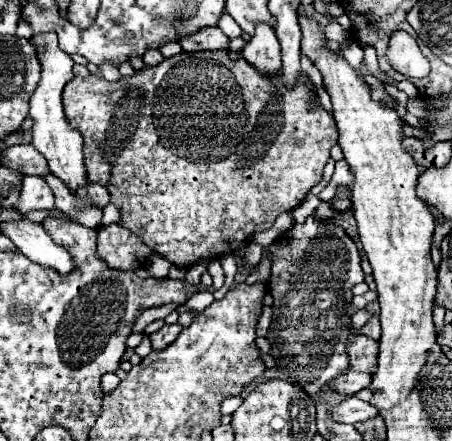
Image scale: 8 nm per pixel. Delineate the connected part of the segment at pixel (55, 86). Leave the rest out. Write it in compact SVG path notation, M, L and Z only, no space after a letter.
M37 32L31 36L31 44L37 48L37 56L41 62L41 82L31 96L31 108L29 114L33 118L33 144L39 148L39 152L47 158L47 164L51 172L61 178L71 190L77 190L77 186L85 180L85 166L83 166L83 138L81 134L71 126L63 112L61 92L69 80L73 80L73 60L69 54L65 54L57 46L55 32Z

